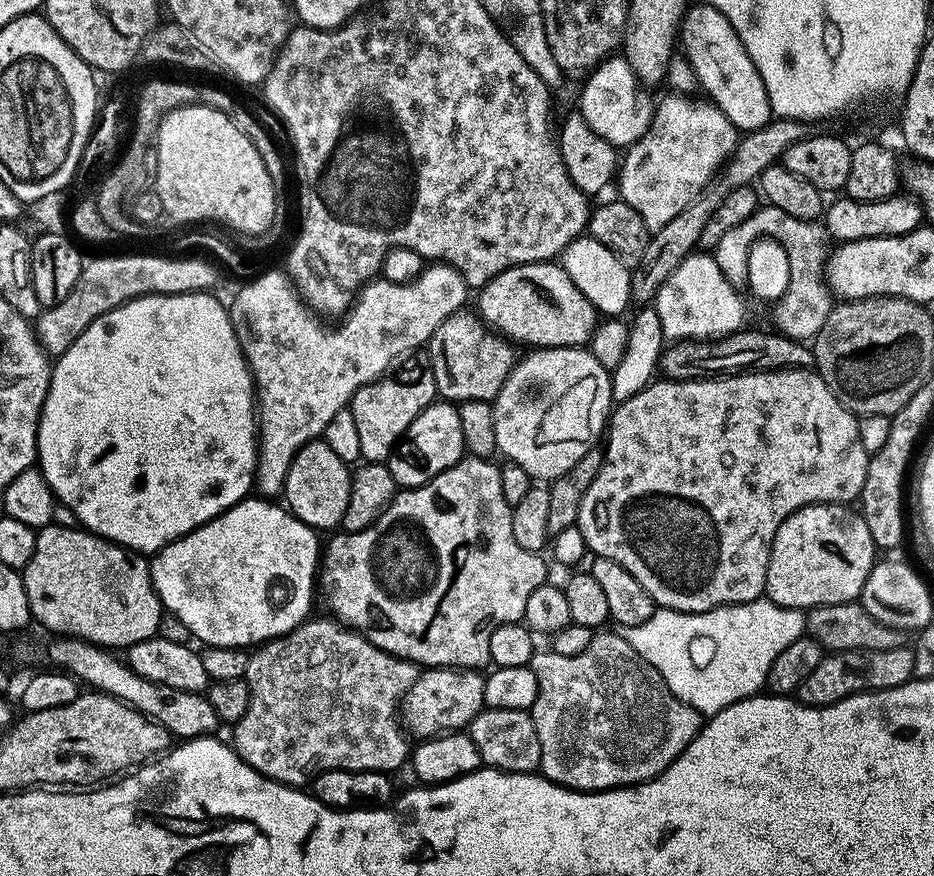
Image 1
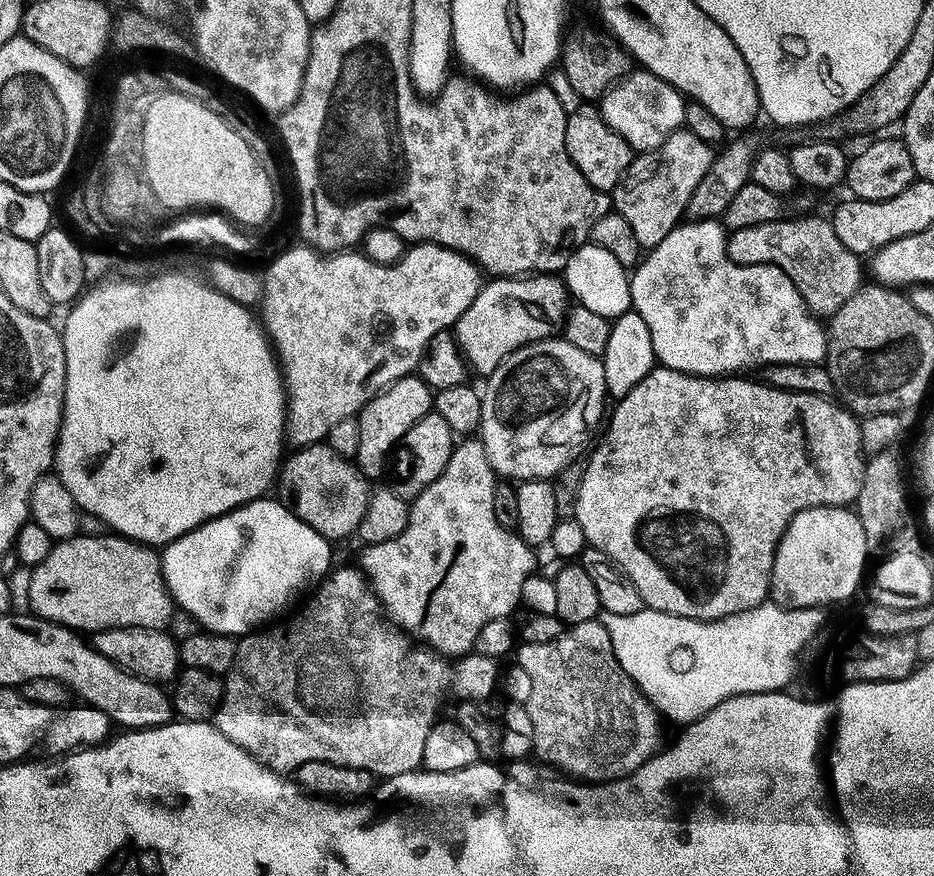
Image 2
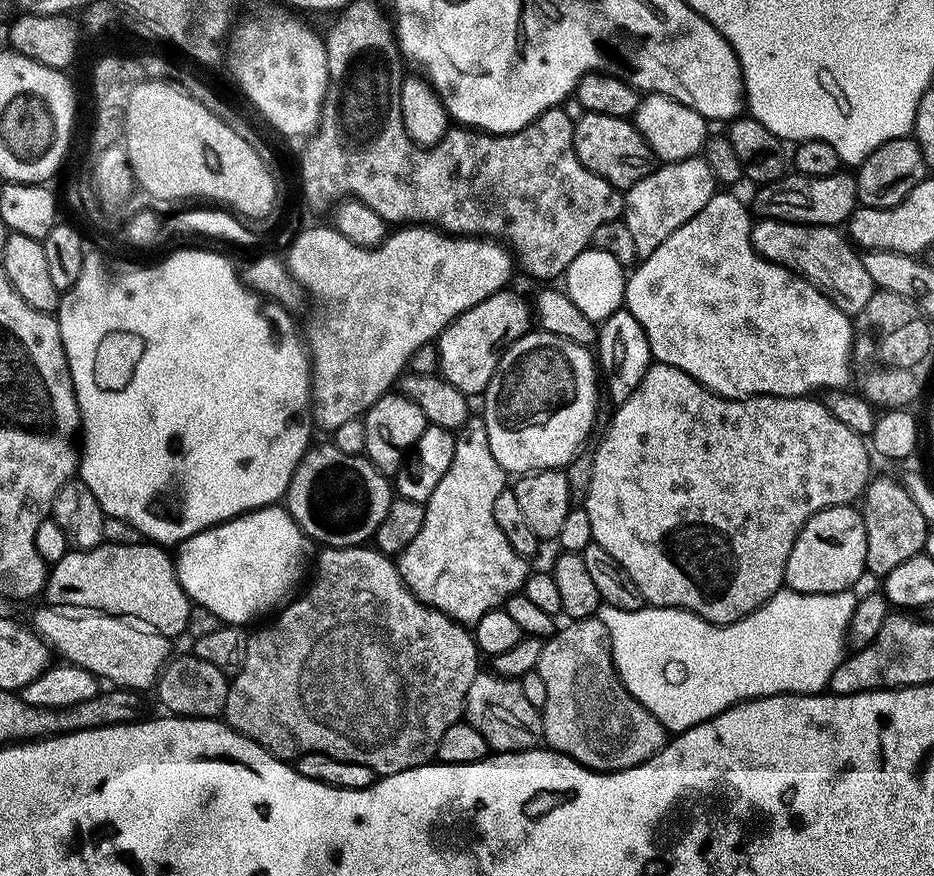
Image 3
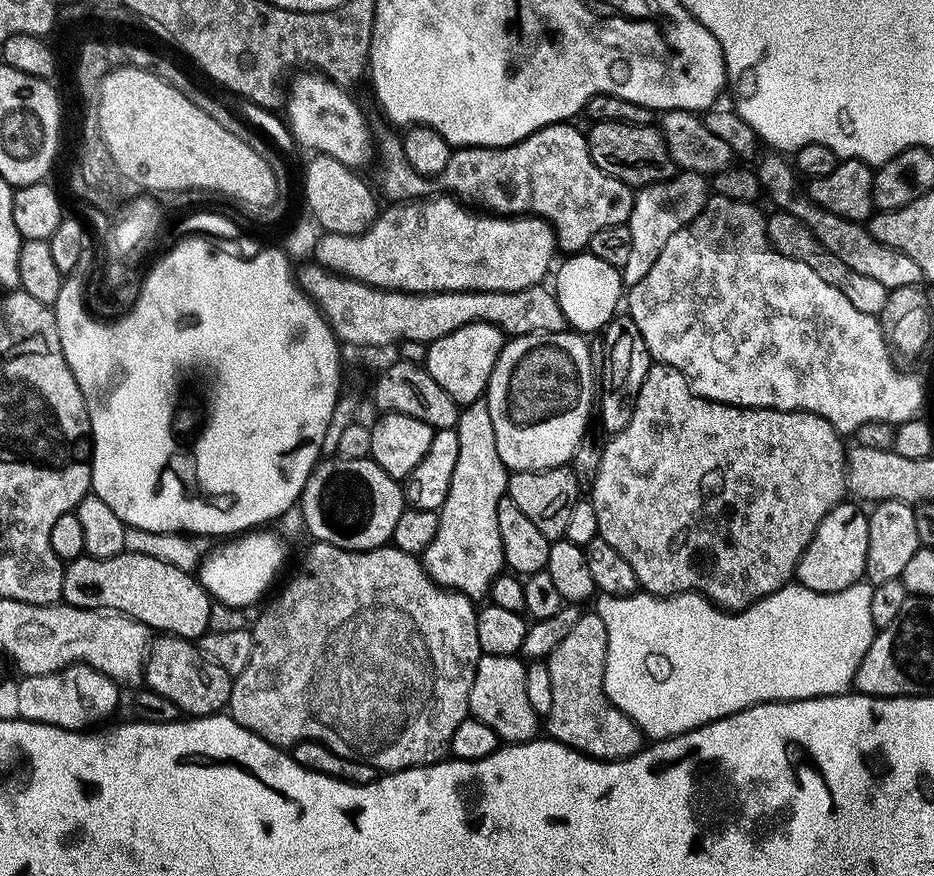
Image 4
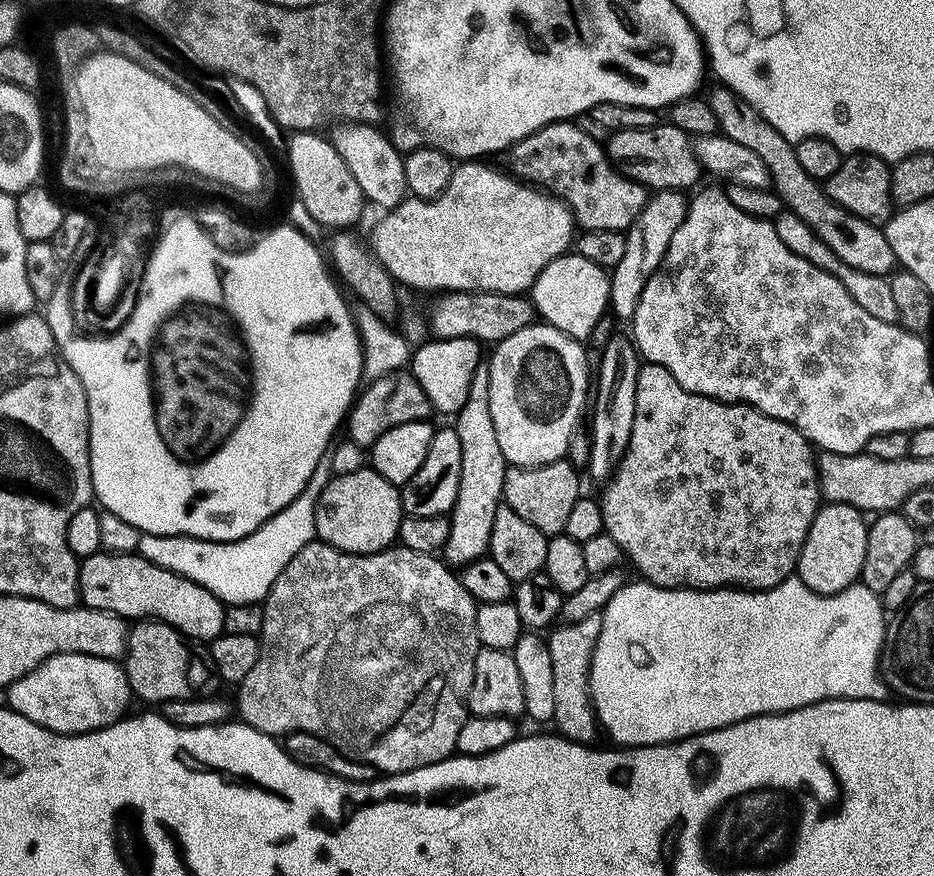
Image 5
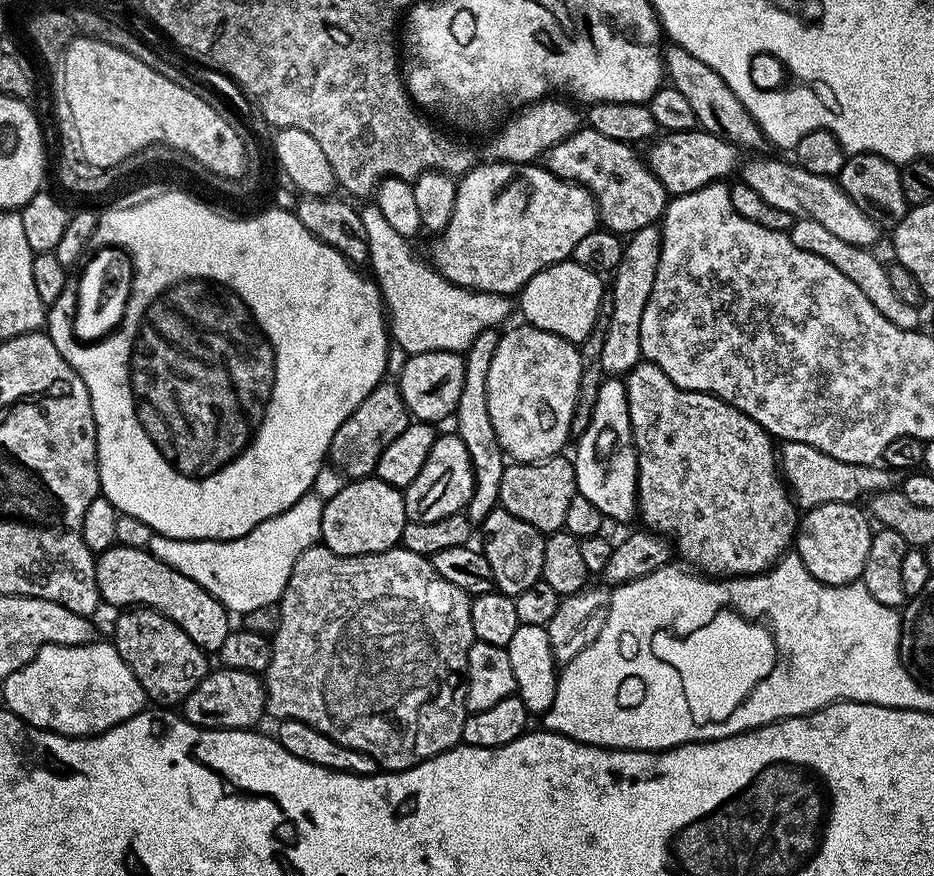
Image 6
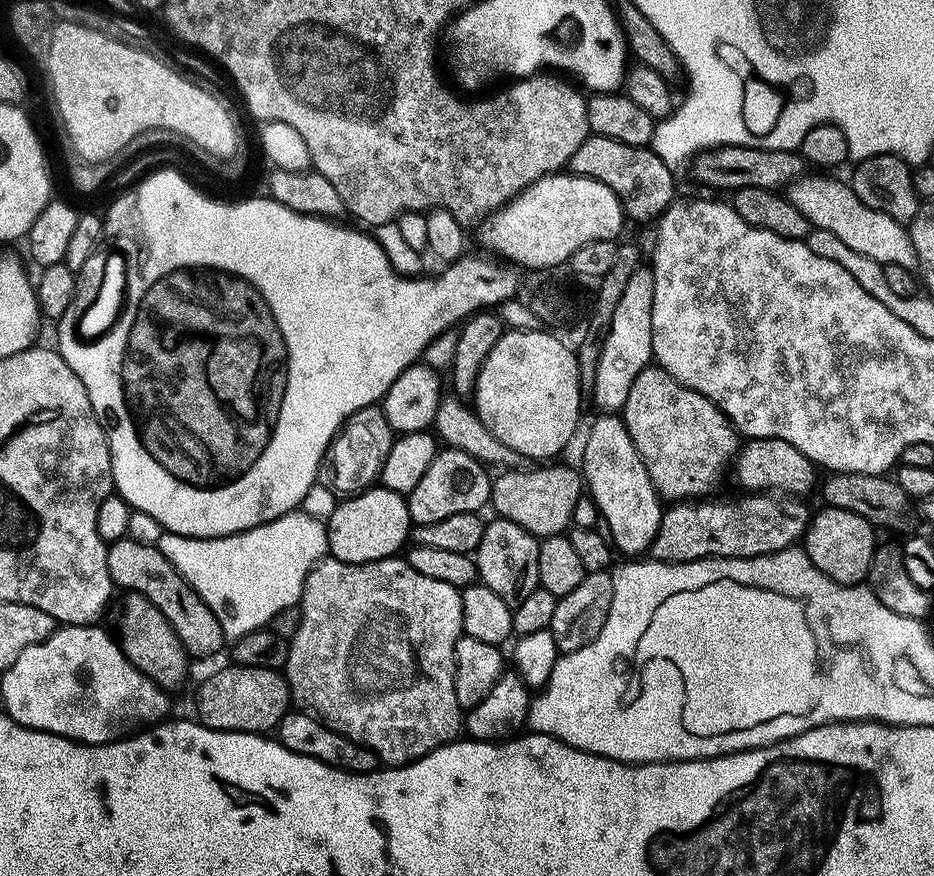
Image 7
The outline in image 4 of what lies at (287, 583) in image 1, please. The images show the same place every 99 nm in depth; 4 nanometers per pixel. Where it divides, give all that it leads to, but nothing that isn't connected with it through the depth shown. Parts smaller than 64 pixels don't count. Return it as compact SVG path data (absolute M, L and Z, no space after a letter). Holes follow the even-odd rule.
M249 530L237 535L235 538L221 543L224 544L221 548L213 547L201 559L198 565L198 579L201 586L208 591L208 595L212 597L213 601L228 604L230 607L247 609L249 607L248 604L254 603L275 582L276 571L284 564L283 542L285 543L285 541L275 531L273 531L274 533L264 531L268 530Z

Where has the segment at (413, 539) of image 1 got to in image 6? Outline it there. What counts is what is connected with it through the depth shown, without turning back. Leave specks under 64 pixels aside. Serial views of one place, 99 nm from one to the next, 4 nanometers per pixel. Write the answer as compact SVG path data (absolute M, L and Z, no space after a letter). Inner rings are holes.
M496 328L482 330L468 350L463 353L464 385L462 398L458 398L458 406L454 413L456 420L455 435L466 442L466 454L470 454L470 462L474 470L474 494L468 503L466 515L472 522L483 522L486 514L500 503L500 487L502 474L506 467L506 453L498 442L498 434L494 434L494 422L490 422L490 406L488 405L488 375L490 362L494 362L494 350L498 350L501 333Z

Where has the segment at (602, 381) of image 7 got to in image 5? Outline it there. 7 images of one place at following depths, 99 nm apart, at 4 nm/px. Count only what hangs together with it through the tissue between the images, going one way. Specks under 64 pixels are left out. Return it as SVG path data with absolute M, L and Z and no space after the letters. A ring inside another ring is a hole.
M680 190L653 191L642 214L638 214L638 218L634 218L634 222L626 229L626 251L622 262L618 262L618 266L611 269L608 289L610 308L617 321L631 321L646 282L660 269L660 263L670 246L670 238L674 238L678 226L682 226L688 213L689 201L686 196L684 200L684 196L685 193Z

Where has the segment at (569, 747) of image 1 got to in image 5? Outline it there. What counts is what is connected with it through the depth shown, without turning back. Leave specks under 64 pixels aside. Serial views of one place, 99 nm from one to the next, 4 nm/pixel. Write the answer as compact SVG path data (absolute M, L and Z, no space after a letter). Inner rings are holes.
M603 615L582 618L573 624L561 623L551 629L552 636L547 637L548 649L550 650L550 662L554 662L554 727L559 735L566 740L578 744L591 745L592 740L598 736L598 721L596 711L592 708L592 695L588 689L588 671L592 665L592 655L596 649L596 643L602 630Z

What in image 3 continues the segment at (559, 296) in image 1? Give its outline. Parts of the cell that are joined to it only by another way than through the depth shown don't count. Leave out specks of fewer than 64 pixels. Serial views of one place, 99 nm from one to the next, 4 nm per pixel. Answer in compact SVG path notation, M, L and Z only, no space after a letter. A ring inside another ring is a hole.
M504 289L476 307L456 316L438 337L438 372L467 396L481 395L488 388L503 352L532 326L531 305L512 290Z

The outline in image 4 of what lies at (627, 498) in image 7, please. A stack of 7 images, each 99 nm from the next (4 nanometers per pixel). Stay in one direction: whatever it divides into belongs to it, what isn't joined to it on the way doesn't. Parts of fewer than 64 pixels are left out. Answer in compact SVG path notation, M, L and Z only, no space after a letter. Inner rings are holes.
M617 314L608 321L603 329L604 336L604 368L608 371L608 380L612 383L612 392L599 397L598 412L600 420L608 434L621 432L630 422L632 407L636 405L635 396L642 386L642 378L646 378L650 357L646 350L646 342L642 342L642 334L638 334L638 326L634 326L632 317L627 314Z

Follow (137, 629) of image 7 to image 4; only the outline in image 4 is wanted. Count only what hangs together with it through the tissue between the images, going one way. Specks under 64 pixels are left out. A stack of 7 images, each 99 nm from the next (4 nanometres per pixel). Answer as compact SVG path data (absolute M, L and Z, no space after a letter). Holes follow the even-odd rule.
M157 635L151 641L148 660L144 663L143 683L162 694L162 698L170 698L181 713L192 718L223 713L228 706L233 679L222 666L210 663L193 641L180 636Z

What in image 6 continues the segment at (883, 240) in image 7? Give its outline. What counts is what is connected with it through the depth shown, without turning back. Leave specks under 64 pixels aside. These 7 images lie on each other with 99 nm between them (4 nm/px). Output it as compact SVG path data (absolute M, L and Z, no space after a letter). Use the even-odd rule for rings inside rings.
M760 156L757 160L745 159L743 172L742 183L750 186L750 190L754 190L754 194L758 194L773 213L785 212L788 218L818 222L837 238L859 248L871 249L872 243L880 236L881 229L842 191L833 177L810 174L810 170L802 170L795 162L788 161L787 164L784 160L771 160L768 156Z

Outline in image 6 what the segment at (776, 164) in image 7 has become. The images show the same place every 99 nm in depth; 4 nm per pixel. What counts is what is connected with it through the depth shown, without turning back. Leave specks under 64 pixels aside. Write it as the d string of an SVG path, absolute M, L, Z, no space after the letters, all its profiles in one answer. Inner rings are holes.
M703 130L665 131L659 138L653 139L647 148L648 169L660 179L672 198L691 192L702 192L717 182L724 182L720 180L726 179L742 164L742 152L737 145L731 144L721 135L715 136Z

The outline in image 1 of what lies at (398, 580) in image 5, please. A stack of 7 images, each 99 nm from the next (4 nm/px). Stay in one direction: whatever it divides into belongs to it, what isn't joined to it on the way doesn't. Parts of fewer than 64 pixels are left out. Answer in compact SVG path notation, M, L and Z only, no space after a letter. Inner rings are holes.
M309 618L303 624L299 624L292 632L286 633L273 640L269 640L257 647L249 655L248 669L244 679L248 682L250 690L250 706L246 706L246 714L237 720L231 729L231 748L242 758L242 762L249 764L258 774L262 774L267 780L276 780L279 784L289 786L308 786L316 777L330 770L346 770L347 772L387 772L395 773L395 768L400 768L409 763L410 743L406 735L406 729L402 723L402 716L398 709L401 707L404 696L414 686L418 677L417 665L410 660L403 660L397 656L391 656L378 646L374 646L361 632L355 632L353 628L347 628L335 618L328 620L315 620Z

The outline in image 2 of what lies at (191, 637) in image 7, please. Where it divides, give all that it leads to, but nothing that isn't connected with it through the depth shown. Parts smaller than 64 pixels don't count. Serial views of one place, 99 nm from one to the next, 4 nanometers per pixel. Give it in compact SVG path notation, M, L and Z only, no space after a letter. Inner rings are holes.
M77 534L65 540L56 540L50 554L46 554L46 559L31 569L28 604L32 608L29 609L44 620L71 628L81 634L105 632L111 628L167 629L172 621L174 601L164 581L160 558L161 553L155 547L119 534Z

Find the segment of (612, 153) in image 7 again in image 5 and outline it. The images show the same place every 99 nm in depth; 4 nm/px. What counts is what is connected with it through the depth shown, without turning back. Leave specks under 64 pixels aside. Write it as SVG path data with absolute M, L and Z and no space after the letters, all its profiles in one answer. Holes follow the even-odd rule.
M557 120L555 124L547 124L534 134L522 138L513 144L506 153L507 171L511 175L553 195L557 200L564 201L572 212L573 221L583 231L614 230L624 232L642 214L650 195L649 189L643 188L638 182L628 180L608 161L607 151L587 132L579 128L576 122Z

